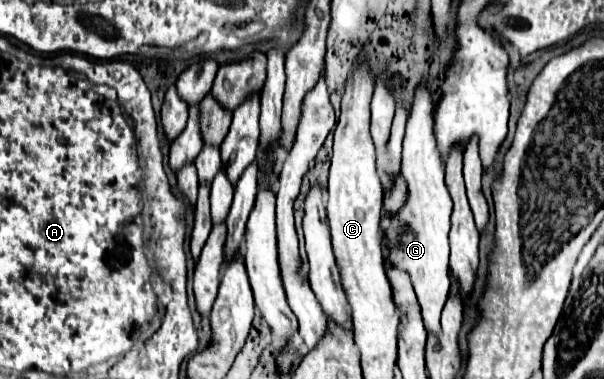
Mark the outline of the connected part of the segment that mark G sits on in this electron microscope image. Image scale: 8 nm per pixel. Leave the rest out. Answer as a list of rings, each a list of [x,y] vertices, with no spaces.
[[[420,86],[414,98],[414,106],[410,118],[406,122],[404,150],[402,150],[402,166],[400,174],[406,180],[408,198],[404,206],[392,216],[382,220],[382,232],[388,244],[384,246],[384,258],[398,270],[410,276],[414,292],[418,296],[420,314],[424,320],[424,328],[432,336],[440,336],[440,312],[446,304],[450,292],[448,278],[448,232],[450,232],[450,216],[452,216],[452,198],[448,194],[444,182],[444,168],[440,156],[436,152],[436,140],[432,136],[432,98],[426,86]]]

